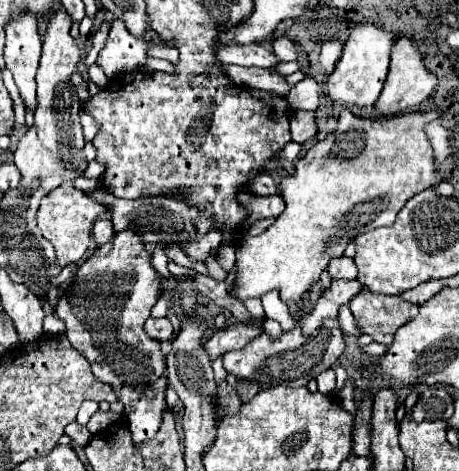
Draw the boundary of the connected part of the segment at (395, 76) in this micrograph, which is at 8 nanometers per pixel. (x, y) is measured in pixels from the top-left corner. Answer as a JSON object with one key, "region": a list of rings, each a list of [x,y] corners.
{"region":[[[401,36],[401,38],[397,38],[397,42],[391,48],[389,76],[387,76],[385,88],[383,88],[375,108],[383,116],[395,116],[395,114],[417,110],[425,104],[425,100],[431,98],[435,84],[437,84],[437,78],[435,78],[435,74],[431,74],[427,70],[425,62],[423,62],[423,54],[417,50],[417,46],[413,44],[413,40],[409,36]]]}

